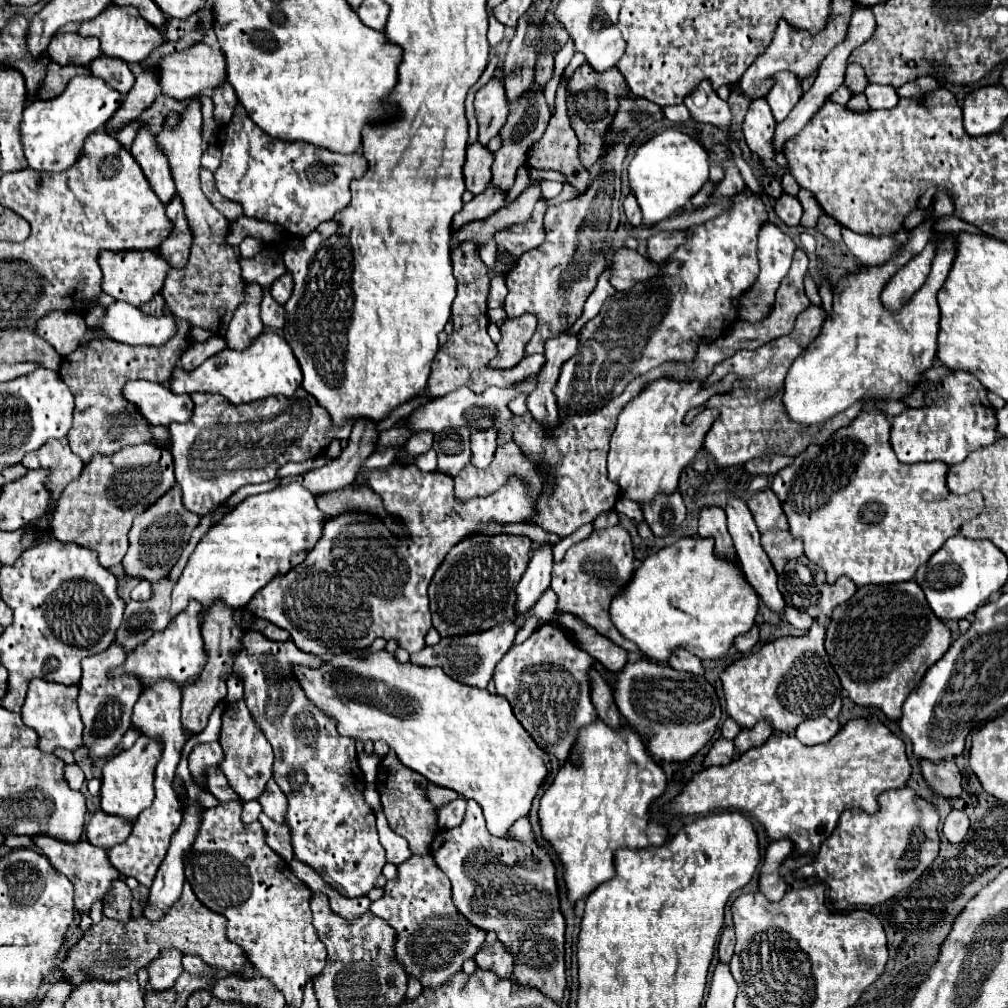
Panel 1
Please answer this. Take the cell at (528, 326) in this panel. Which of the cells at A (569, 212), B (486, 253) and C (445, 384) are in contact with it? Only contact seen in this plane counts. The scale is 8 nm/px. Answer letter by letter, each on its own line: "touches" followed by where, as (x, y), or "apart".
A: touches (532, 333)
B: apart
C: touches (501, 368)

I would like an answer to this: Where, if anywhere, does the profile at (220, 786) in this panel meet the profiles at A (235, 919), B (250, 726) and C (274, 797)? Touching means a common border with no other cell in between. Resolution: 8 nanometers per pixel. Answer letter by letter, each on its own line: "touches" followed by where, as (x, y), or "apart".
A: touches (231, 800)
B: touches (229, 784)
C: apart

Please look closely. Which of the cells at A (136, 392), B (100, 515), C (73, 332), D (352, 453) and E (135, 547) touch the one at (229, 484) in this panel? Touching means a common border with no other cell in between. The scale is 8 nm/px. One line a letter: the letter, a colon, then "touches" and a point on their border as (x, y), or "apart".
A: touches (190, 417)
B: touches (173, 465)
C: apart
D: touches (351, 430)
E: touches (183, 504)

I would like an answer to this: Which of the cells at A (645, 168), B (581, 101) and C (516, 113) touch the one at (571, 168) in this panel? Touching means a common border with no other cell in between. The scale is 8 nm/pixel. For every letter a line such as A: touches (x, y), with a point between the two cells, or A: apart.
A: apart
B: touches (573, 128)
C: touches (539, 138)

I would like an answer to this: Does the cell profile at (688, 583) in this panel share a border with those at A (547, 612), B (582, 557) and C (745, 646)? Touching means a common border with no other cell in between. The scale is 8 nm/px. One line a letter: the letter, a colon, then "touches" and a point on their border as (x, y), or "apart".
A: apart
B: touches (613, 622)
C: touches (742, 634)

